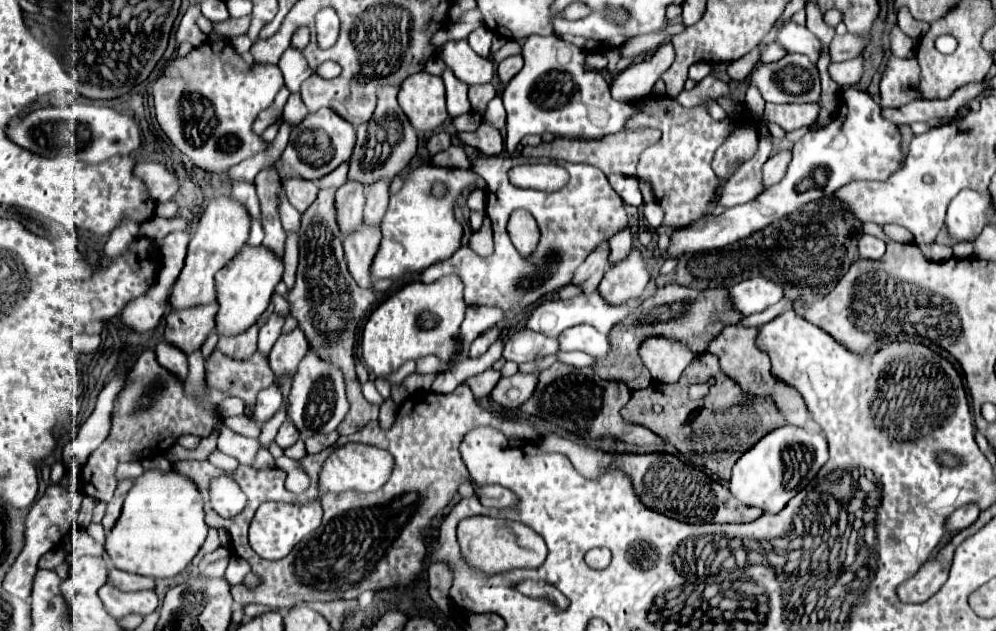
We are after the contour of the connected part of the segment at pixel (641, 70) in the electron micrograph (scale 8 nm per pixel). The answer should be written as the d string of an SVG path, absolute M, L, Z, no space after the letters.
M666 43L652 55L652 59L632 63L612 81L610 85L612 99L620 103L634 103L648 97L654 83L662 77L664 71L668 71L672 61L674 61L674 49L670 43Z

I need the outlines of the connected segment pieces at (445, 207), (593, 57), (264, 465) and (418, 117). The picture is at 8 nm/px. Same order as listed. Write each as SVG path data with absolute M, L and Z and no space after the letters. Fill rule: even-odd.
M422 165L414 169L404 181L404 187L390 195L390 205L380 225L380 249L370 267L372 279L400 277L404 273L422 271L438 261L448 259L460 247L462 239L462 225L454 217L454 201L466 189L486 189L486 181L470 169L450 169L436 165ZM434 181L446 183L448 193L444 199L432 199L430 187Z
M588 52L585 58L585 64L588 69L594 69L594 71L602 71L606 67L606 57L601 53Z
M260 449L254 463L252 463L252 467L254 469L270 469L270 467L274 467L274 457L270 455L268 449Z
M426 71L404 79L398 103L416 131L436 131L448 119L442 77Z

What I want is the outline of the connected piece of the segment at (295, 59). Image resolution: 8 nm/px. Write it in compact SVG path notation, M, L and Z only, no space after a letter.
M288 47L286 53L280 57L278 67L284 75L284 81L286 81L286 87L290 89L290 93L300 93L300 85L304 83L304 79L308 79L312 75L312 69L308 67L302 53L292 47Z

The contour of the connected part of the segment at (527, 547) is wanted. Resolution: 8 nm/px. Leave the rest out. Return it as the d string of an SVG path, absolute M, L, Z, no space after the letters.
M476 515L460 521L457 538L462 559L486 575L506 573L512 569L536 569L544 563L548 553L544 539L530 527L488 515Z

